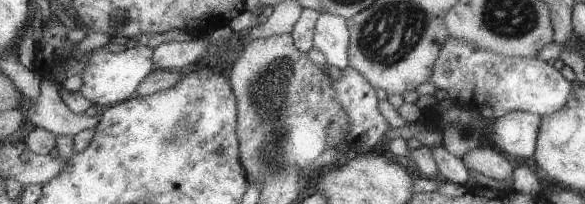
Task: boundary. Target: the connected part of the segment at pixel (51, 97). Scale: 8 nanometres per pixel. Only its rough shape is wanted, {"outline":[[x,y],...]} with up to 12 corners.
{"outline":[[43,80],[39,102],[27,102],[28,122],[58,136],[96,128],[92,117],[76,113],[62,99],[62,83]]}

